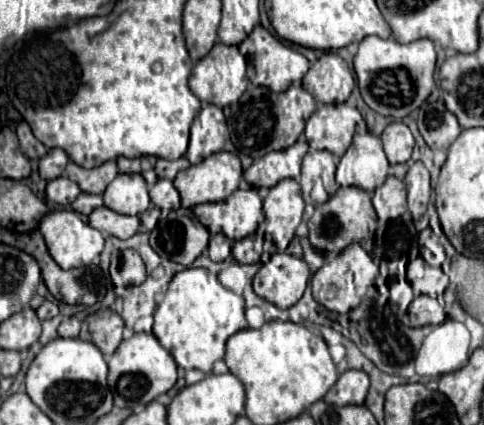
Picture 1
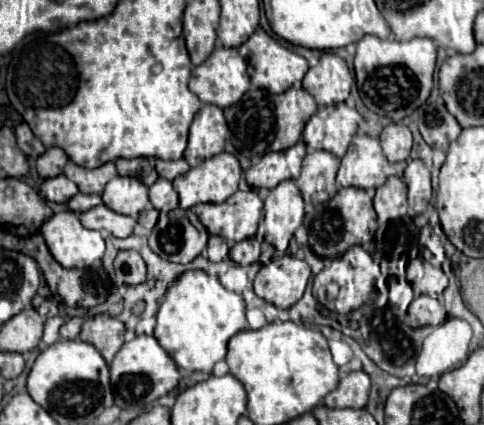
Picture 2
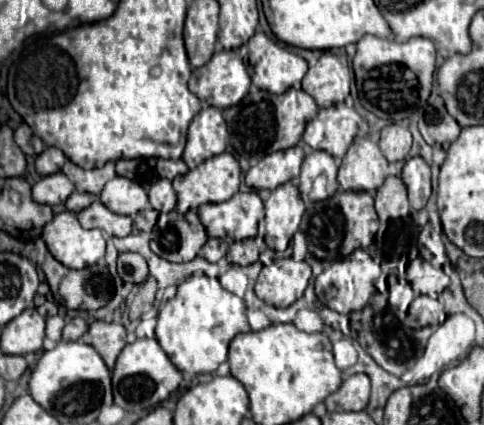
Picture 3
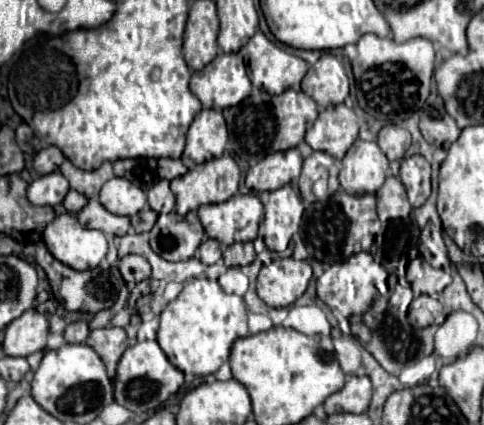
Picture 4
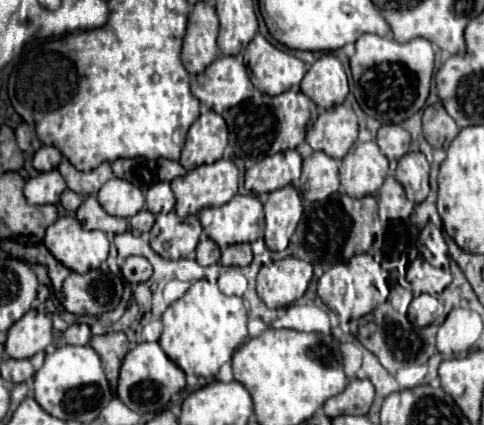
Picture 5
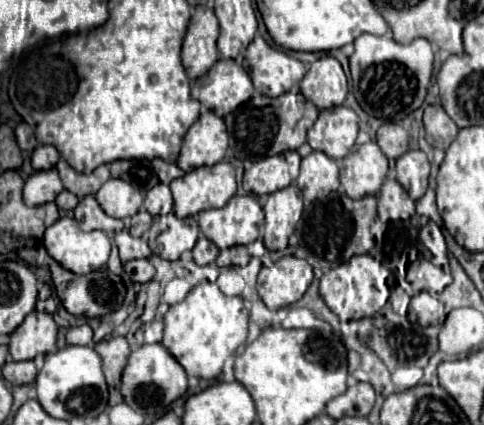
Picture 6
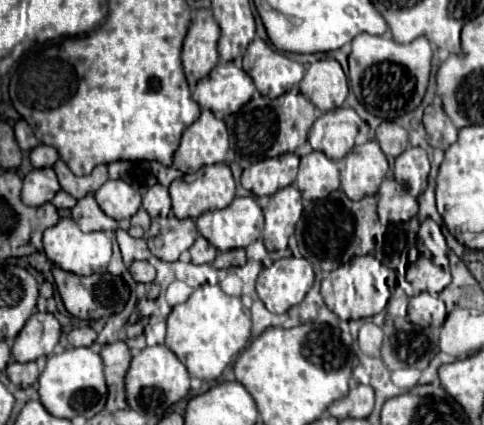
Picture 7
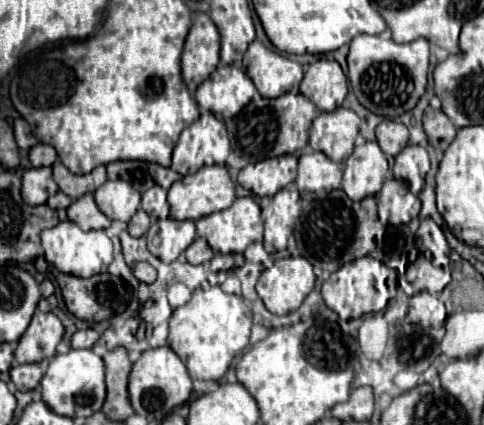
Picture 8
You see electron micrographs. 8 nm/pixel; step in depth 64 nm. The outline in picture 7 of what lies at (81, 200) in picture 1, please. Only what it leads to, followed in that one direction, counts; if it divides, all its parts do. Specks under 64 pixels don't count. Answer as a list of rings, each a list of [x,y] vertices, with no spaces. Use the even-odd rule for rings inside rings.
[[[60,190],[50,202],[52,202],[56,208],[74,208],[76,198],[72,198],[72,196],[68,196],[64,190]]]

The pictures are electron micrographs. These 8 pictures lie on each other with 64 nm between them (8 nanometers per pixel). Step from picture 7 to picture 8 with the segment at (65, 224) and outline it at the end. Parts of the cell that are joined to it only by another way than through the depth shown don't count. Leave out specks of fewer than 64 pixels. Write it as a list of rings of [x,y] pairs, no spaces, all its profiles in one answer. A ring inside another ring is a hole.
[[[64,220],[58,226],[40,232],[40,240],[42,240],[44,256],[50,264],[54,264],[64,274],[72,274],[72,276],[80,276],[80,278],[88,278],[88,276],[106,272],[106,268],[110,266],[110,262],[114,258],[112,240],[108,238],[108,234],[104,230],[84,232],[70,220]]]

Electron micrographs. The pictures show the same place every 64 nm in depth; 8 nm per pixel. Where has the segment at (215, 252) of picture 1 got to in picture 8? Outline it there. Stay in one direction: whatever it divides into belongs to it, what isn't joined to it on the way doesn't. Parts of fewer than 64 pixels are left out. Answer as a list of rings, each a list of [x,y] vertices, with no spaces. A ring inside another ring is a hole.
[[[196,238],[196,240],[186,248],[184,254],[186,254],[186,260],[188,260],[190,264],[206,264],[206,262],[210,262],[212,256],[214,256],[212,248],[210,248],[208,242],[202,240],[202,238]]]

